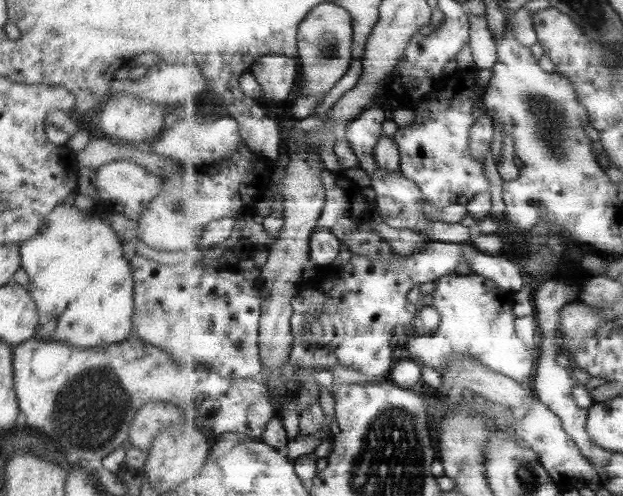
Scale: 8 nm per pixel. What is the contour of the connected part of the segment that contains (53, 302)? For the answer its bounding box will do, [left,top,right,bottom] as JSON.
[18,204,133,349]

